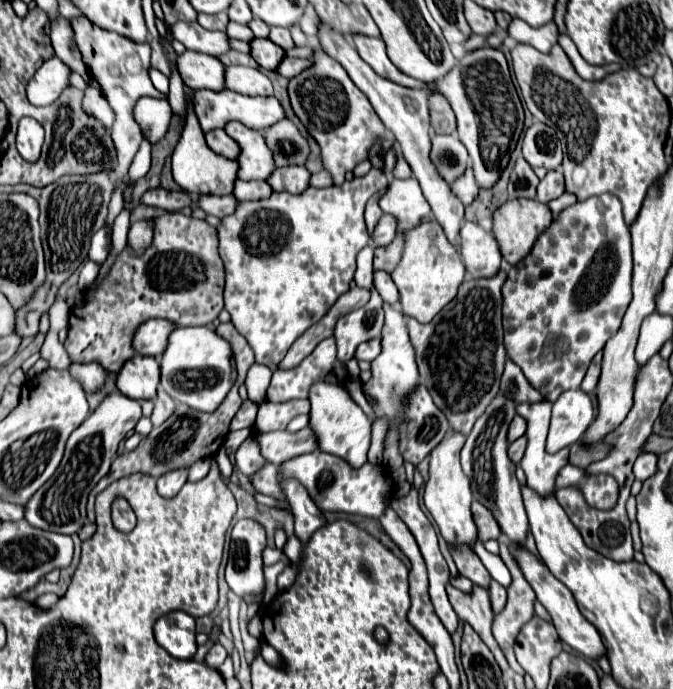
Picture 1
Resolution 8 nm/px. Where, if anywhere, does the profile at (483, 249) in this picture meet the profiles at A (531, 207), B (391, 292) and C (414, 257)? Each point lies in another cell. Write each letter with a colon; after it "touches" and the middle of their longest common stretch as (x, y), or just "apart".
A: touches (498, 245)
B: apart
C: touches (463, 262)

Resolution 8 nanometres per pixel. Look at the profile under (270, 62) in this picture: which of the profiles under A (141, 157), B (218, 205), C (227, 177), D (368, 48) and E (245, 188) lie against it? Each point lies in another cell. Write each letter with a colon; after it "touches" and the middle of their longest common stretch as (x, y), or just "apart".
A: apart
B: apart
C: apart
D: apart
E: apart

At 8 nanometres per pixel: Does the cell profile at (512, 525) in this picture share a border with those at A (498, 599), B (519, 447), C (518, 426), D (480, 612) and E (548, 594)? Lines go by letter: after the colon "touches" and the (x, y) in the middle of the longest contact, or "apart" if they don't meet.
A: apart
B: touches (510, 457)
C: touches (508, 428)
D: apart
E: touches (515, 543)

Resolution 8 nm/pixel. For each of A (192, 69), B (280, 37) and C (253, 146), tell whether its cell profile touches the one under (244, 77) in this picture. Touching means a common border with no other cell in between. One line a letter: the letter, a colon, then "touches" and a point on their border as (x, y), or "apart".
A: touches (224, 78)
B: apart
C: apart

